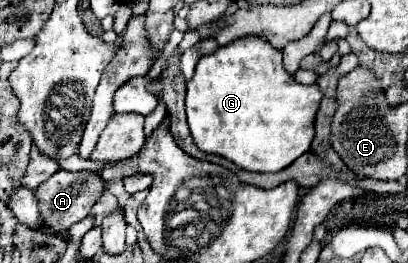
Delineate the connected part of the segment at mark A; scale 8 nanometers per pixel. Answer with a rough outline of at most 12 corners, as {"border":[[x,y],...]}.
{"border":[[60,169],[36,189],[52,233],[84,219],[104,193],[94,171]]}

